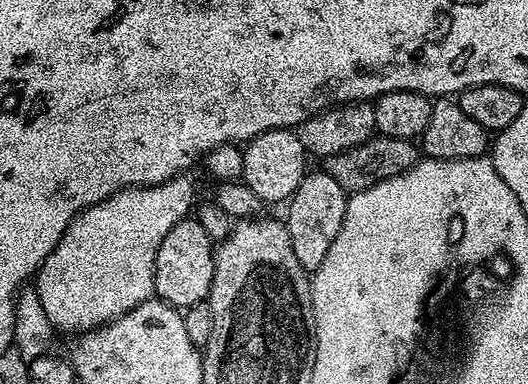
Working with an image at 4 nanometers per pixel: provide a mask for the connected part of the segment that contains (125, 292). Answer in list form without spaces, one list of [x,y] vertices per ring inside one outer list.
[[[181,174],[153,187],[125,187],[75,216],[53,253],[39,268],[33,283],[33,290],[39,294],[41,309],[45,309],[45,317],[49,317],[52,327],[60,330],[94,330],[119,319],[155,295],[157,249],[161,249],[161,241],[165,241],[173,225],[188,218],[197,203],[195,187],[187,178],[186,174]]]

